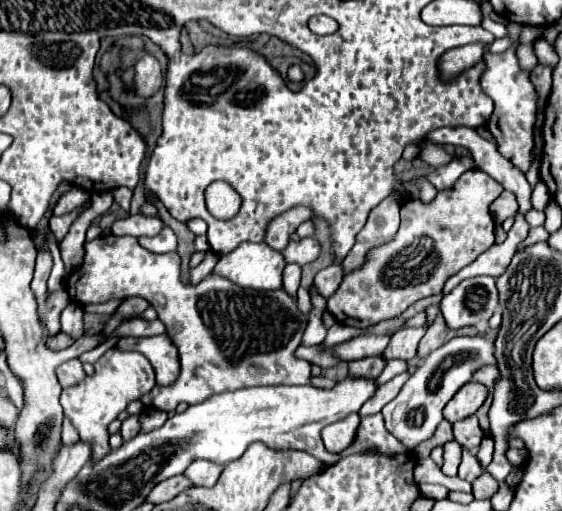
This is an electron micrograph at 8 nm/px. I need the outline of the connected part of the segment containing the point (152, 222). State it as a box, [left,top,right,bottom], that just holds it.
[112,215,164,237]

